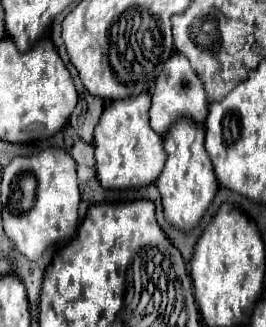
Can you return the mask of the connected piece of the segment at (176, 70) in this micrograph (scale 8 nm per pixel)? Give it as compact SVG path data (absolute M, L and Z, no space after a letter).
M174 53L166 61L162 73L156 77L156 89L152 95L152 109L150 109L150 127L154 129L154 133L164 137L166 131L170 129L170 125L174 125L176 121L180 121L184 117L192 119L194 123L204 125L204 121L208 117L208 97L204 91L204 81L192 69L190 61L184 55Z

